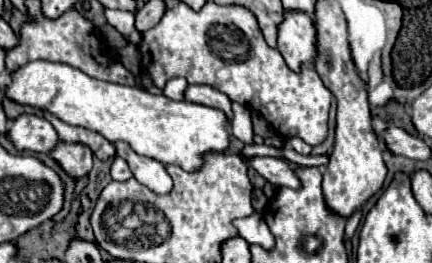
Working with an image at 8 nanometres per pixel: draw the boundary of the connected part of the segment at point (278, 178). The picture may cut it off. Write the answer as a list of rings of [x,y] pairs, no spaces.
[[[239,154],[239,158],[253,168],[257,174],[261,174],[267,182],[271,182],[273,186],[287,186],[287,188],[295,188],[299,186],[299,180],[293,174],[293,168],[289,168],[289,162],[285,162],[283,158],[245,158]]]

